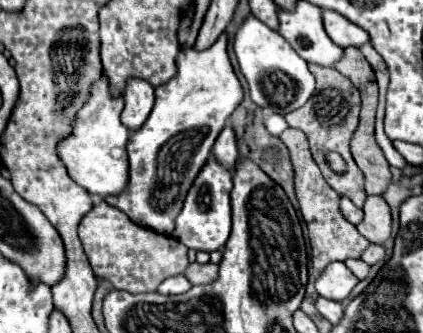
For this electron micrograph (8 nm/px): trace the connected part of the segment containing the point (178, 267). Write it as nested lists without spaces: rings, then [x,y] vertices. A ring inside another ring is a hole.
[[[101,201],[79,223],[79,239],[85,255],[99,279],[111,281],[115,289],[129,293],[157,291],[159,283],[171,275],[179,275],[187,269],[187,247],[173,237],[157,235],[145,227],[137,227],[125,213]]]

